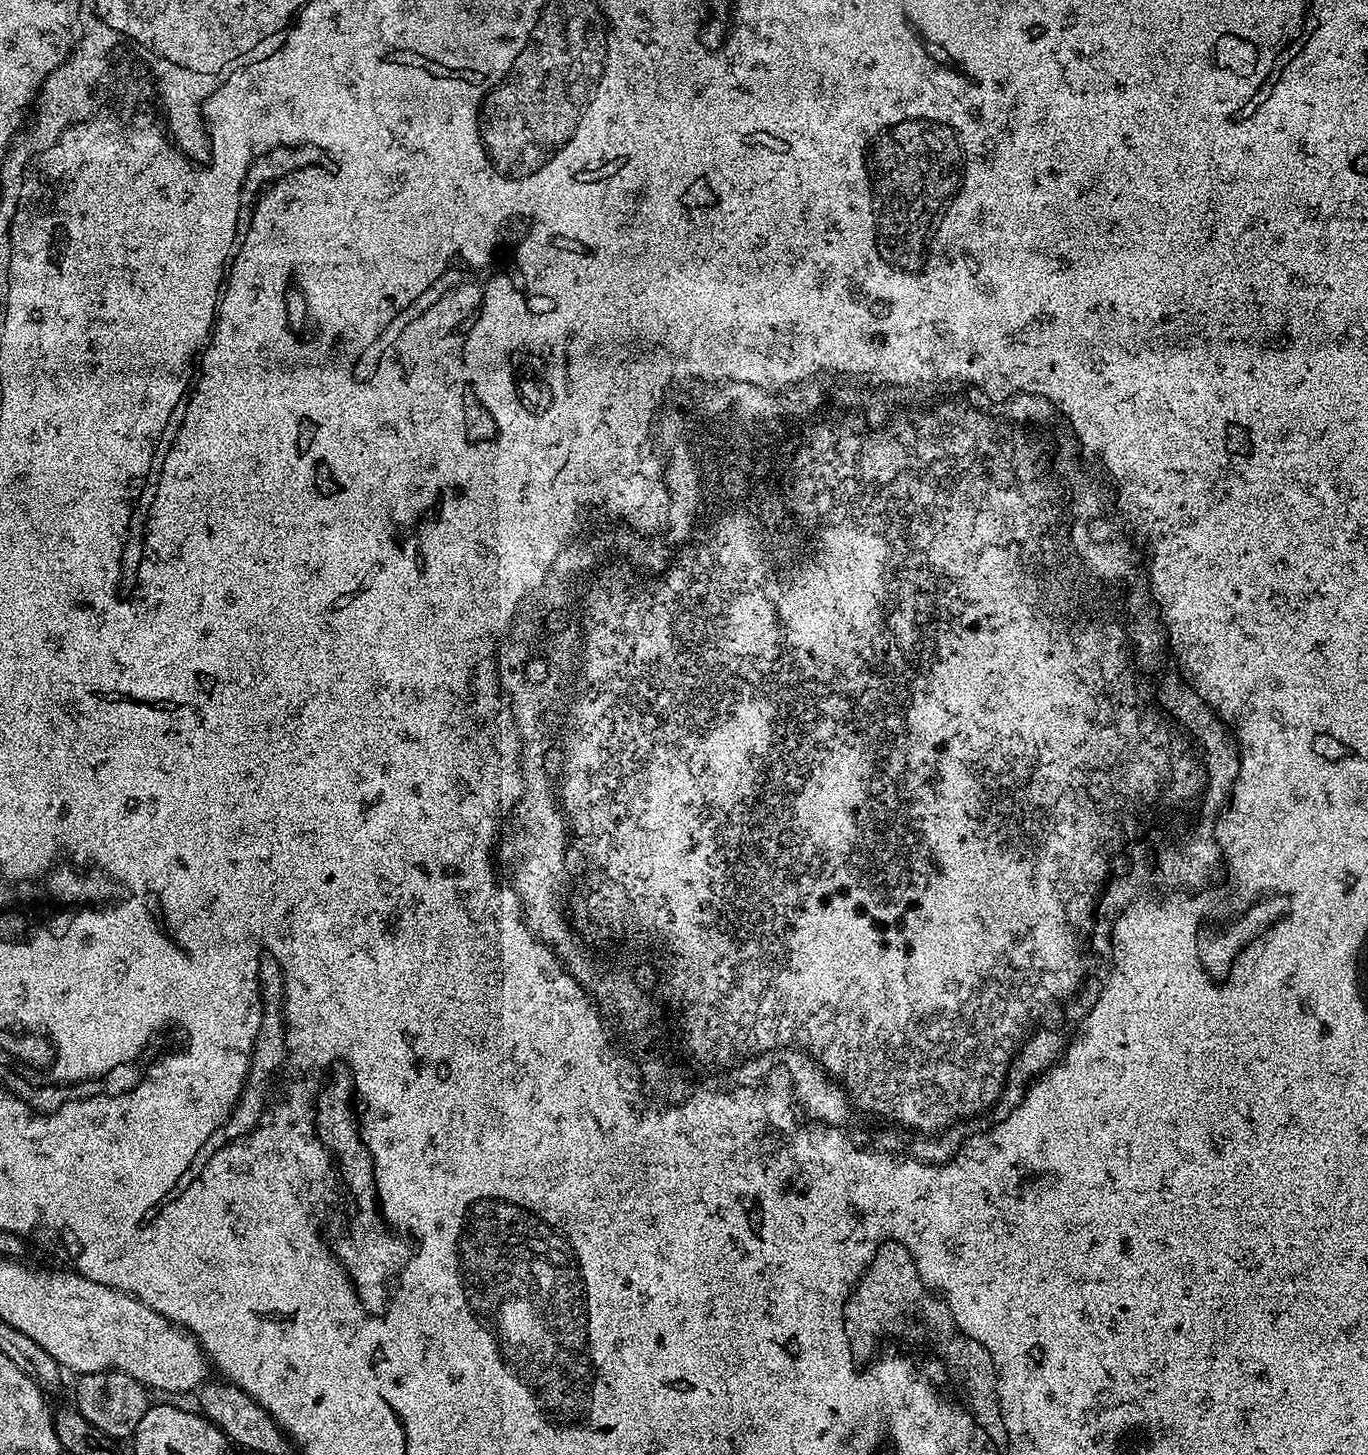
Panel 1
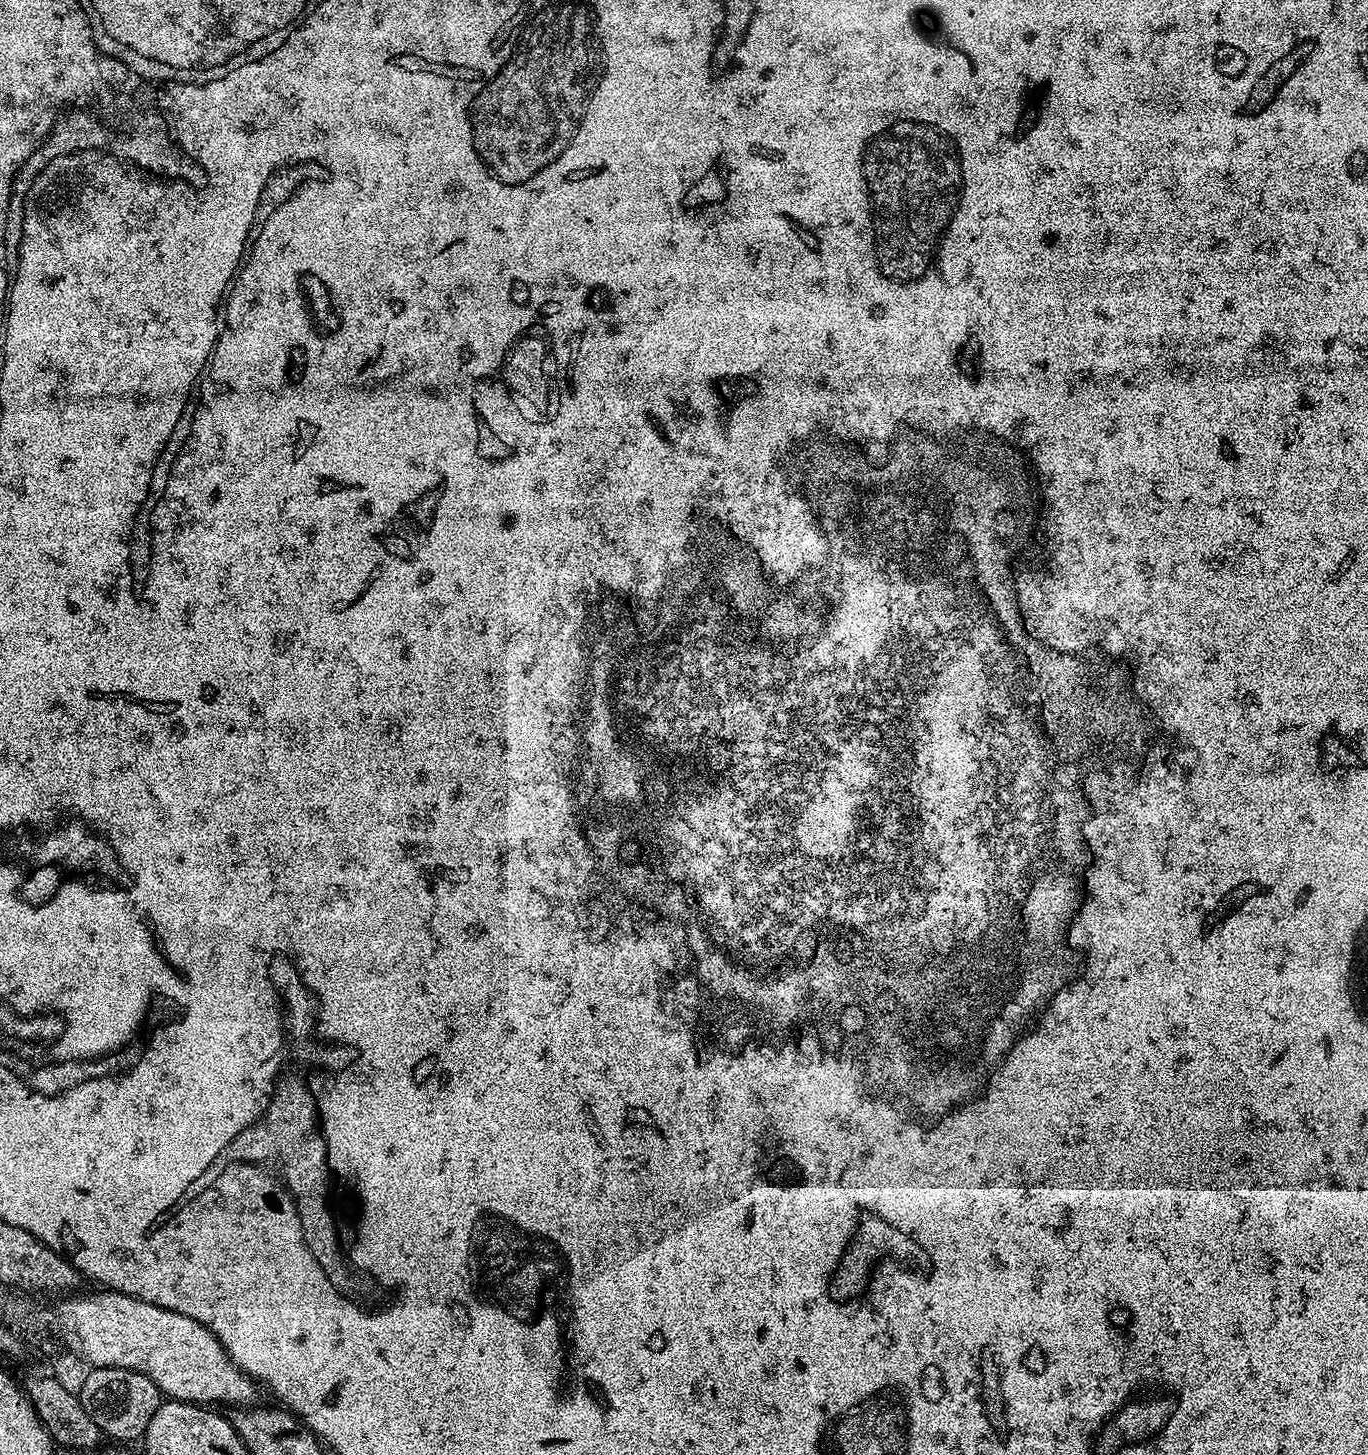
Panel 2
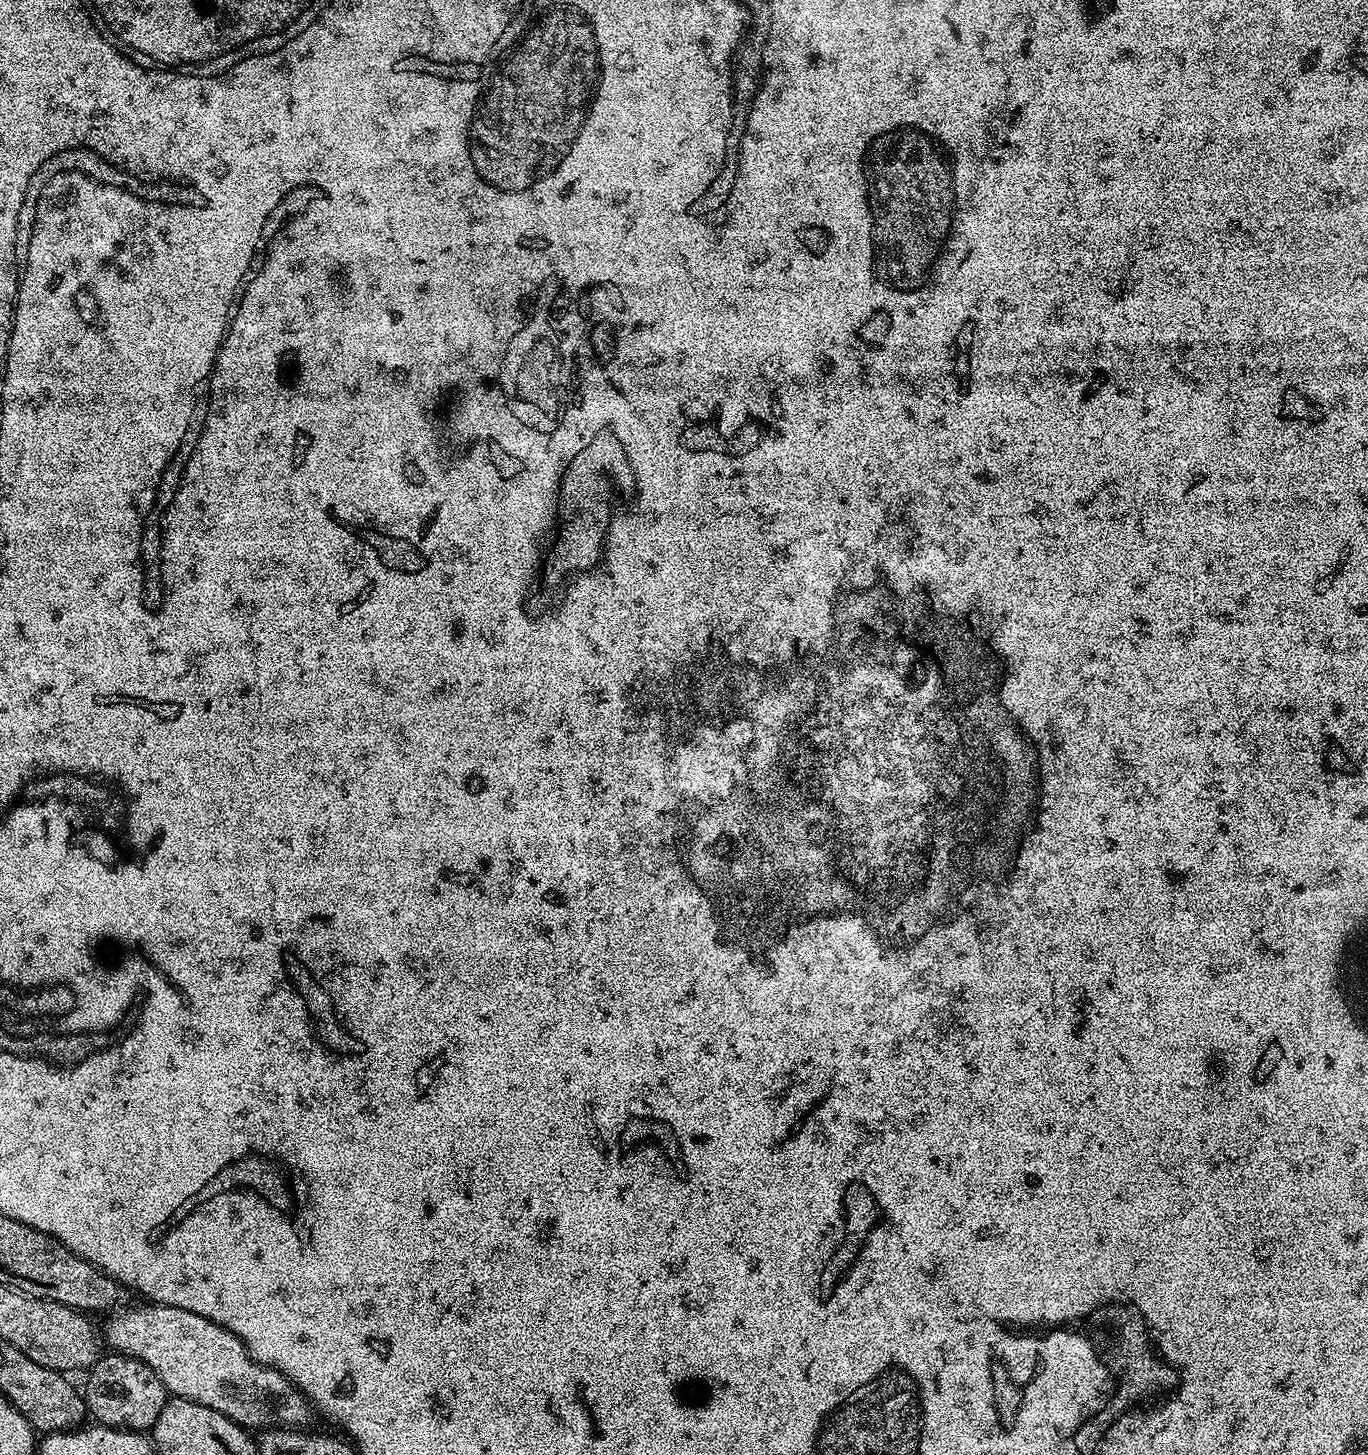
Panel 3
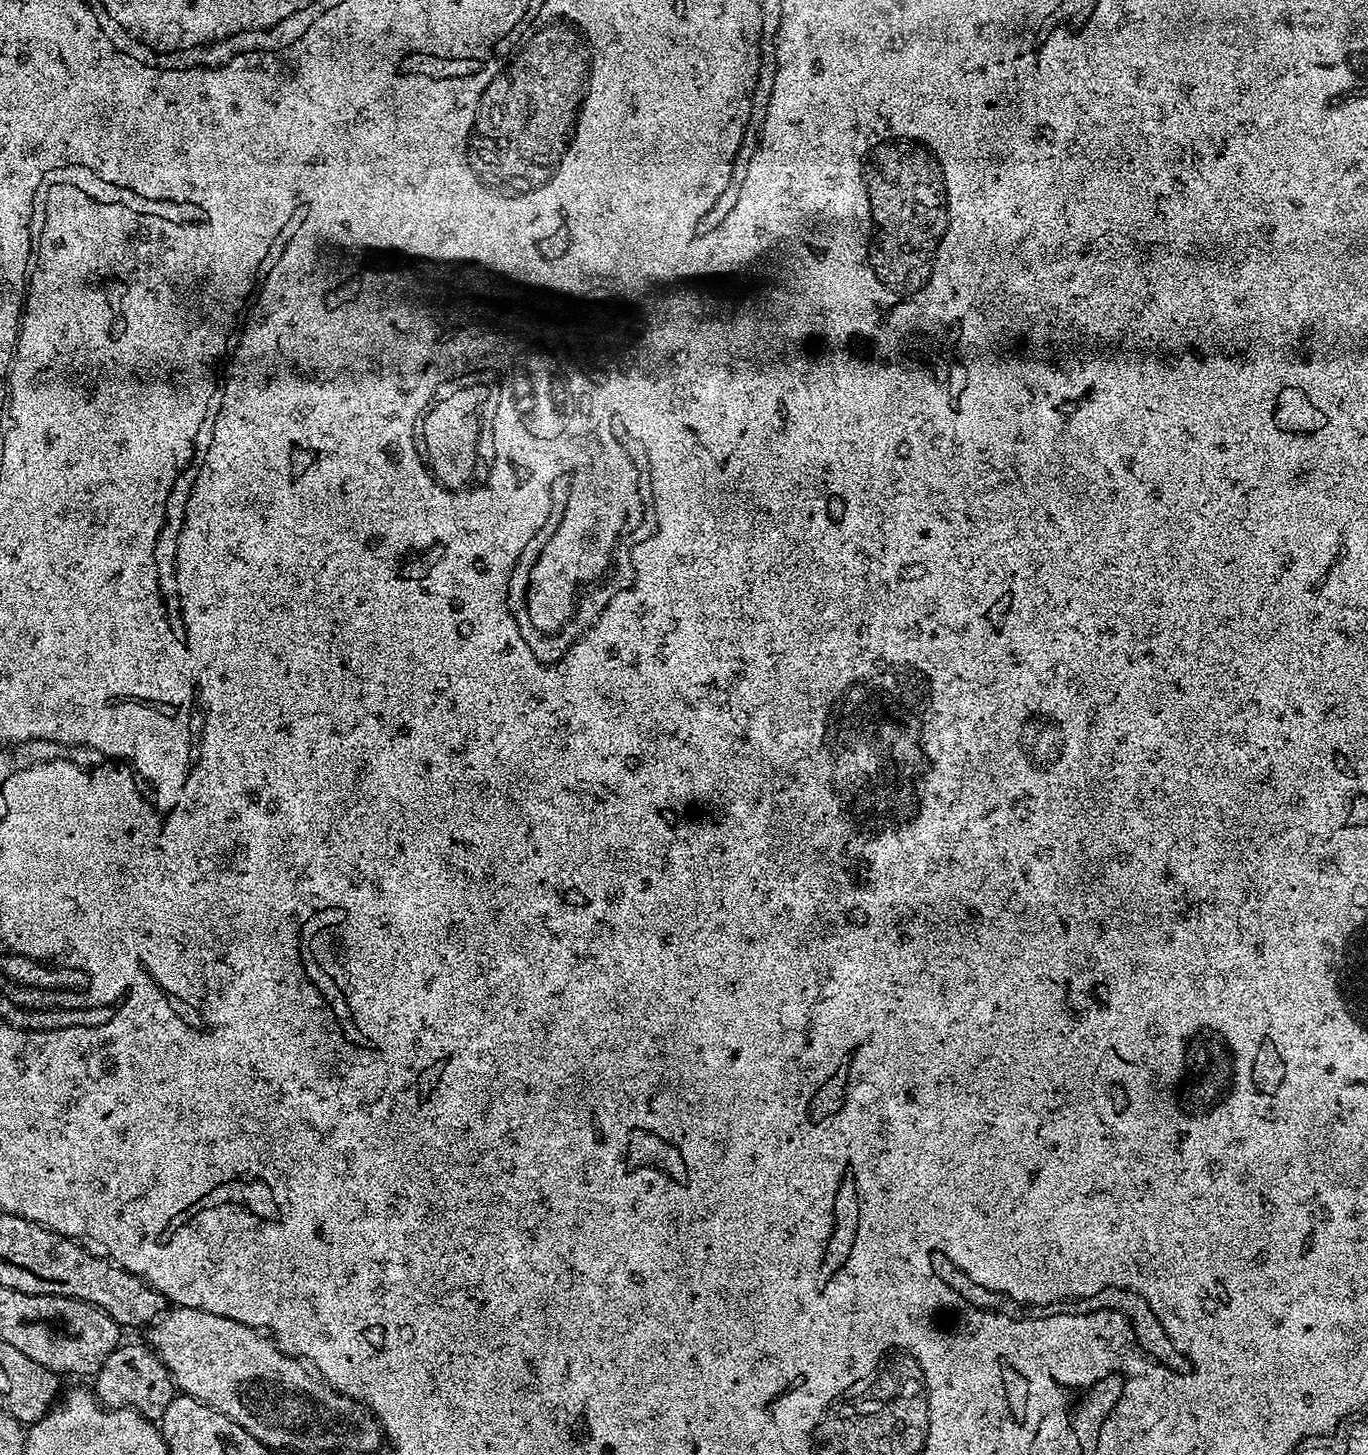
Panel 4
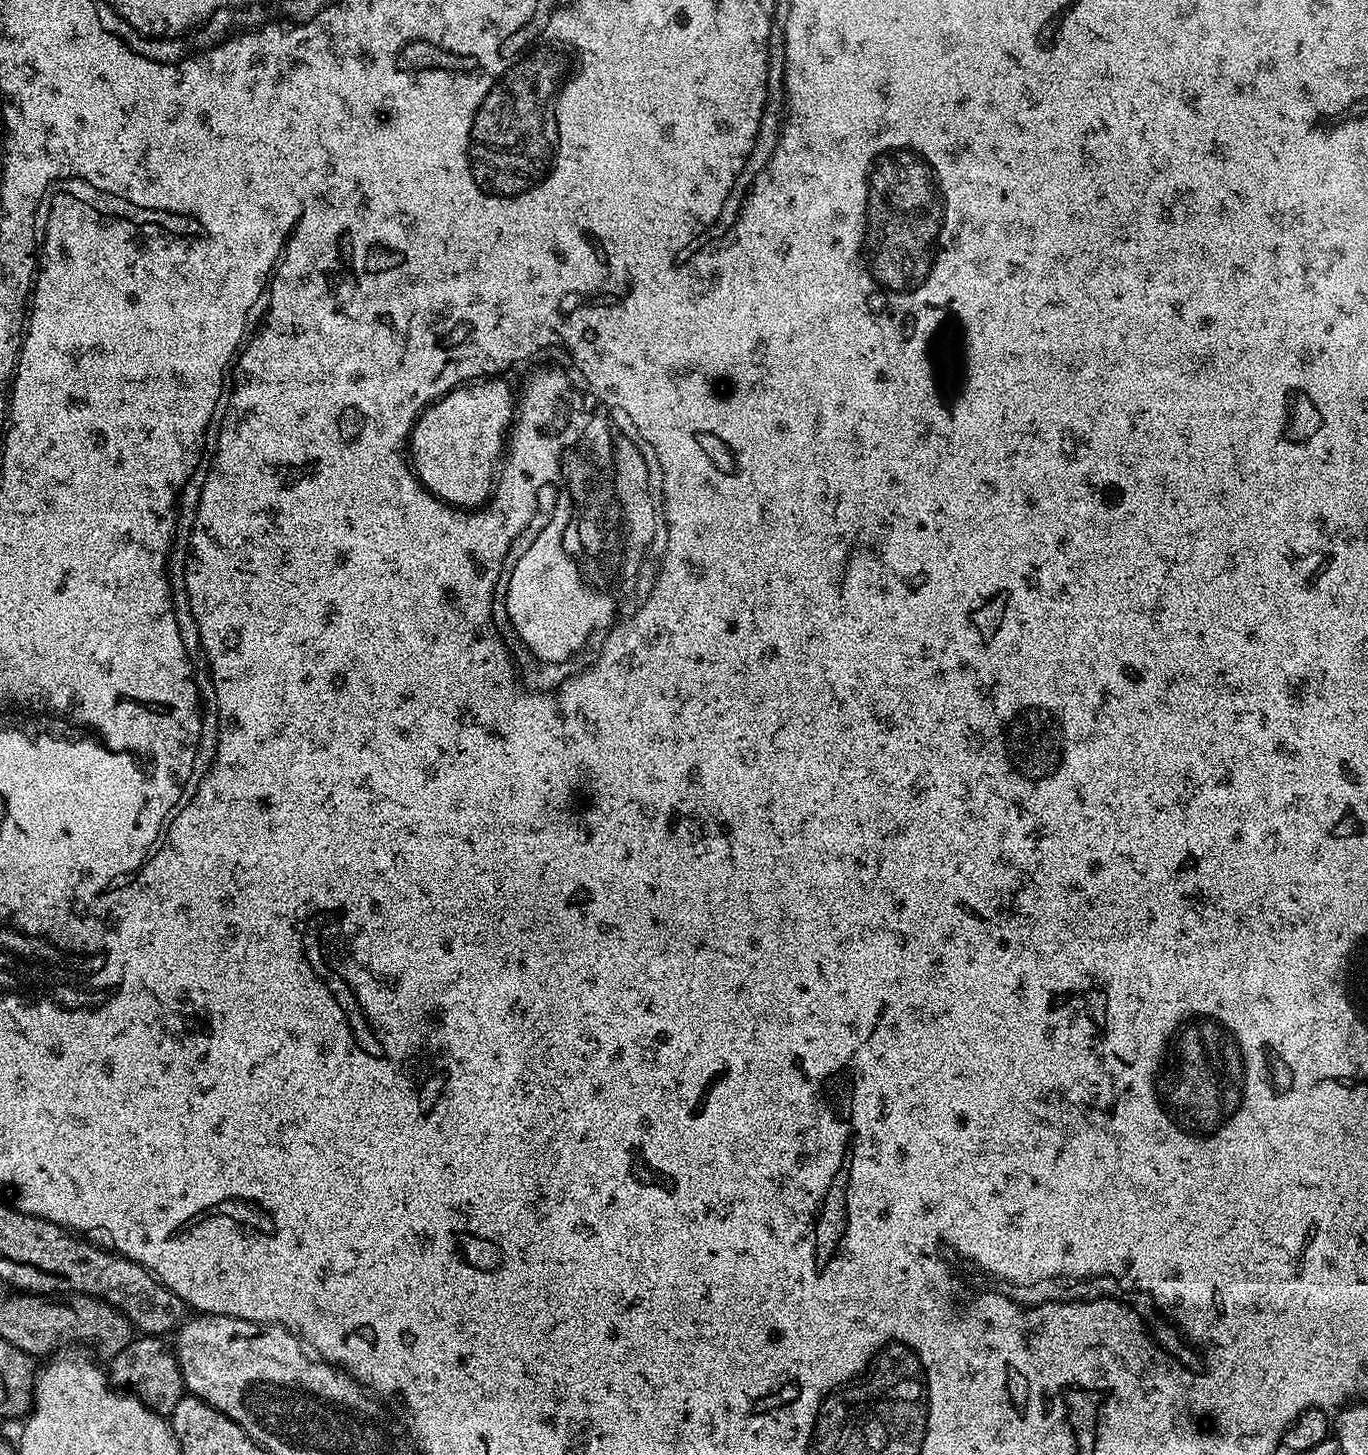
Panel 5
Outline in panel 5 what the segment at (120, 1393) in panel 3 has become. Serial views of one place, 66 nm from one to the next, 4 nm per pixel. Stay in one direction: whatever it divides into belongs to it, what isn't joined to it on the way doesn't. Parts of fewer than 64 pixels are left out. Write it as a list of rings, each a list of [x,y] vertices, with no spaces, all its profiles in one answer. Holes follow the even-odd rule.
[[[138,1336],[117,1354],[111,1357],[106,1371],[111,1383],[121,1390],[129,1390],[139,1397],[152,1411],[163,1415],[171,1415],[186,1389],[177,1364],[173,1349],[164,1344],[161,1337]]]

